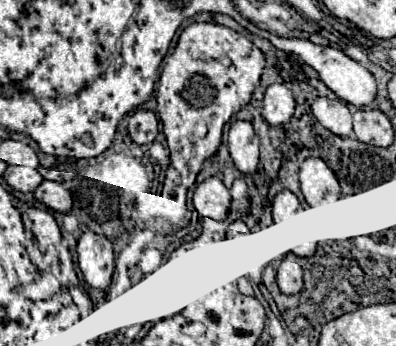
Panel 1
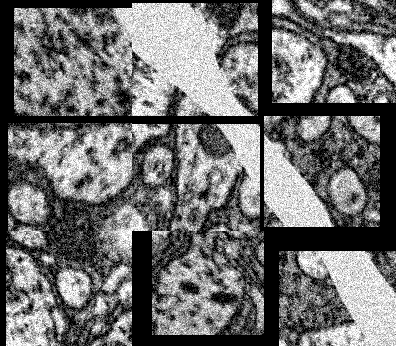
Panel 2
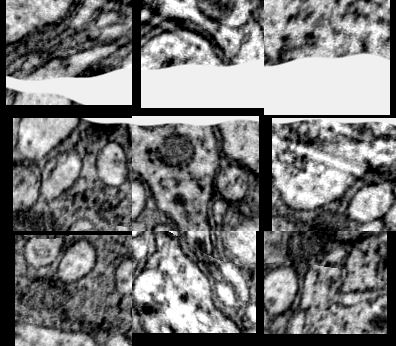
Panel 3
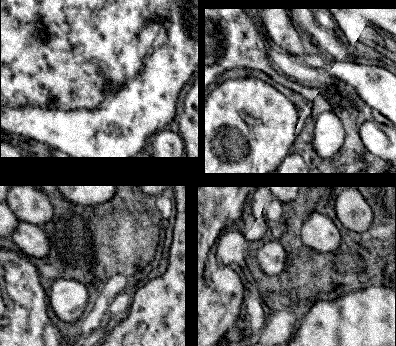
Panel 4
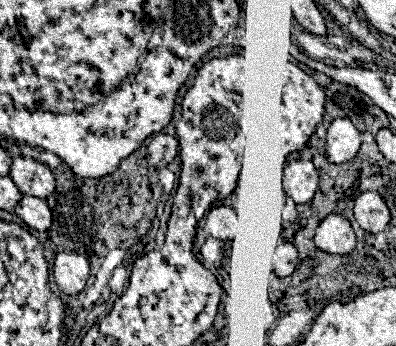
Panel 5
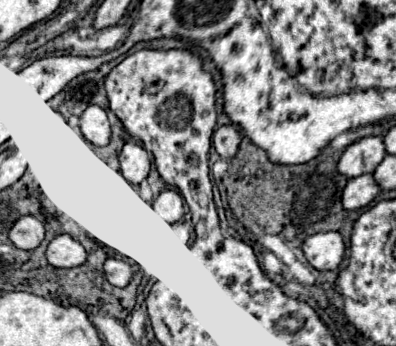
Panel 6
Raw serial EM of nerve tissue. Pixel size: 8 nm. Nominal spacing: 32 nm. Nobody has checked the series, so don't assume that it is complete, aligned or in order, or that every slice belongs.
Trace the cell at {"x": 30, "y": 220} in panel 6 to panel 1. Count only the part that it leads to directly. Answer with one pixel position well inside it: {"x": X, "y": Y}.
{"x": 319, "y": 185}

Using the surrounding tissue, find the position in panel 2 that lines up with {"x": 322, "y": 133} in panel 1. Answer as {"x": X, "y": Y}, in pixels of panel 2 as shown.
{"x": 356, "y": 141}

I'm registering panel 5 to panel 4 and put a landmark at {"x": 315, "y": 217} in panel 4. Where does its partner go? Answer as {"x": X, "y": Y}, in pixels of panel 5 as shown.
{"x": 331, "y": 218}

